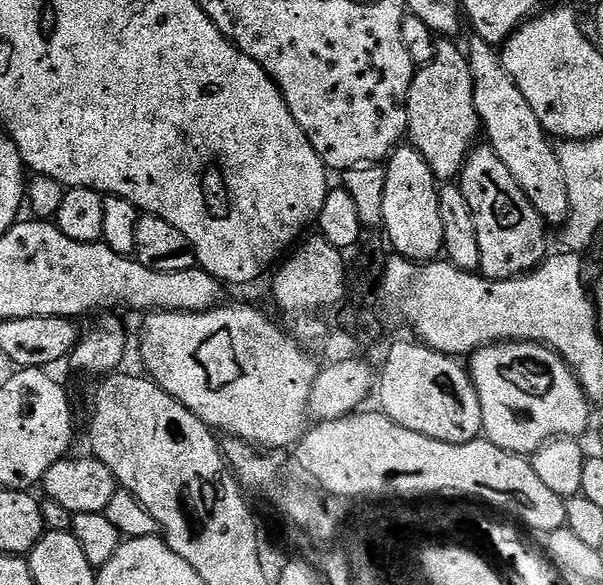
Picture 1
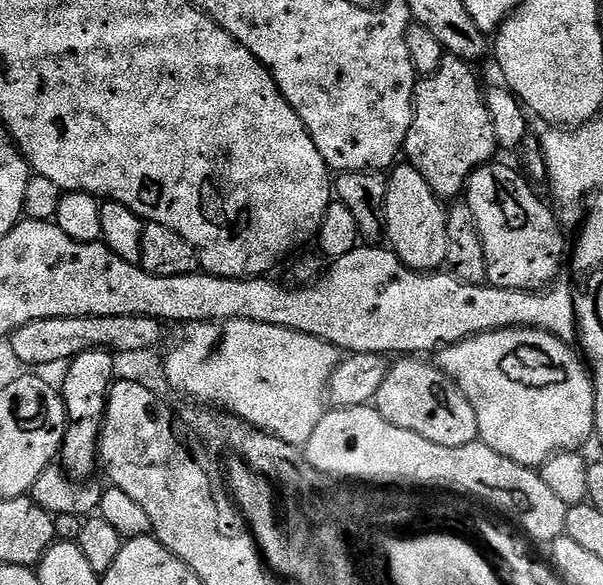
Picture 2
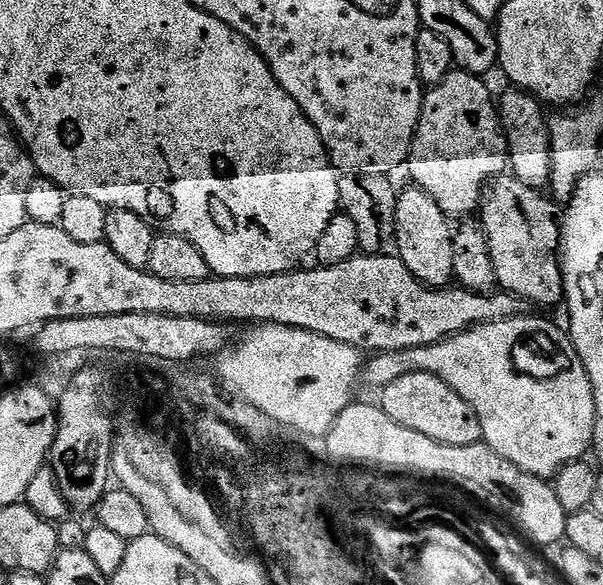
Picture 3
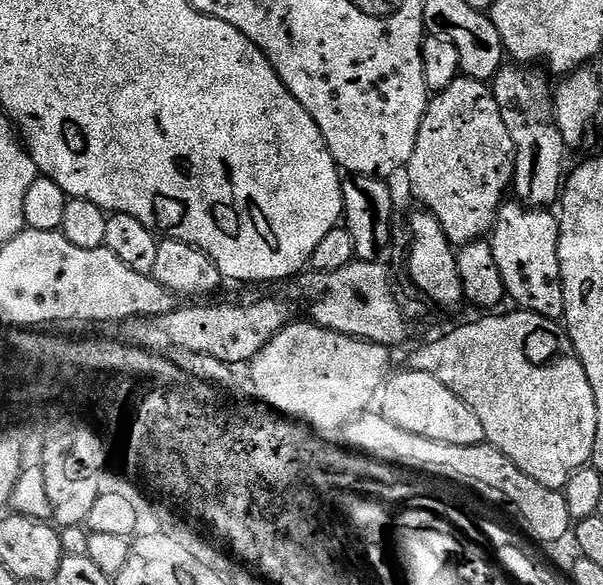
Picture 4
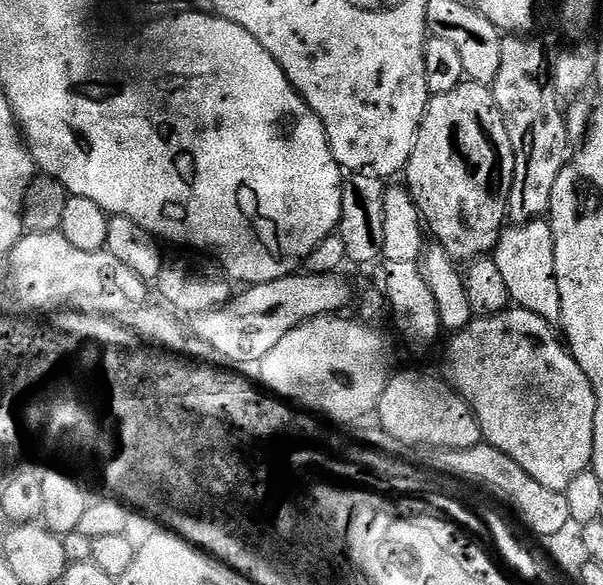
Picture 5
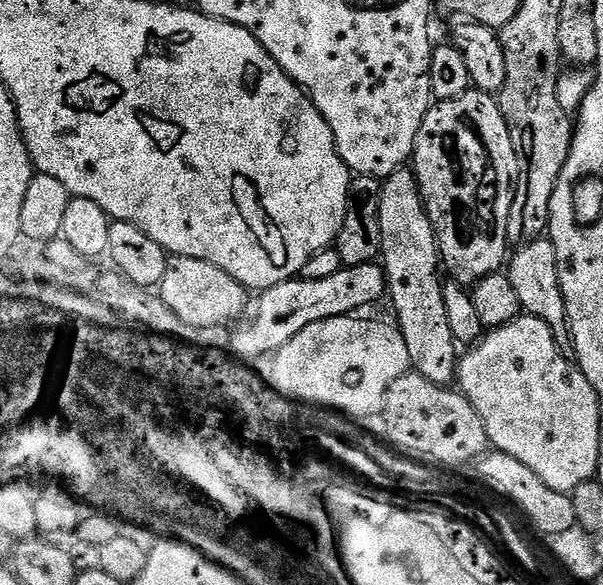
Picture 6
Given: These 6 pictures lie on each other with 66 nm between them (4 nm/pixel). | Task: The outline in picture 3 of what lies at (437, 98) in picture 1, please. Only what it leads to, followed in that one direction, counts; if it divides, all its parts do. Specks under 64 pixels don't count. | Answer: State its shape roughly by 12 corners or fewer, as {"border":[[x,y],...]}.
{"border":[[481,77],[427,89],[406,169],[443,212],[481,207],[510,144]]}

